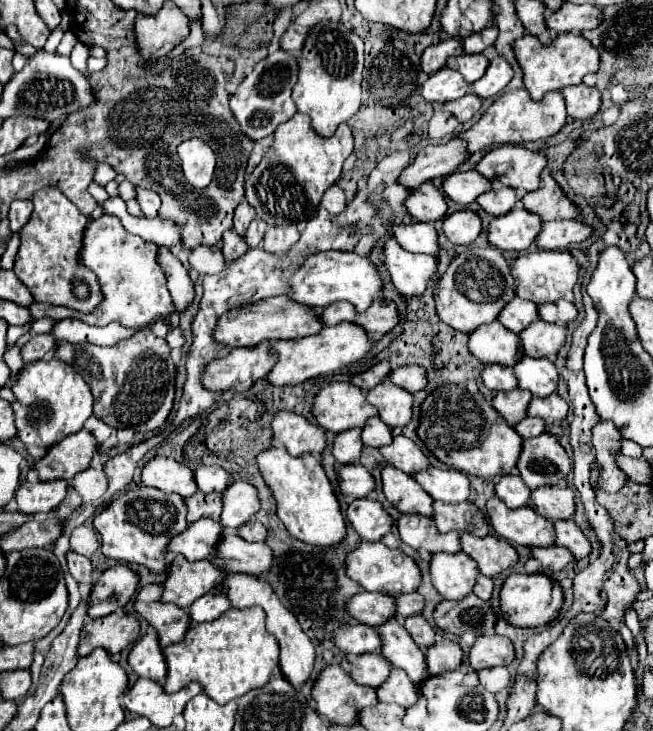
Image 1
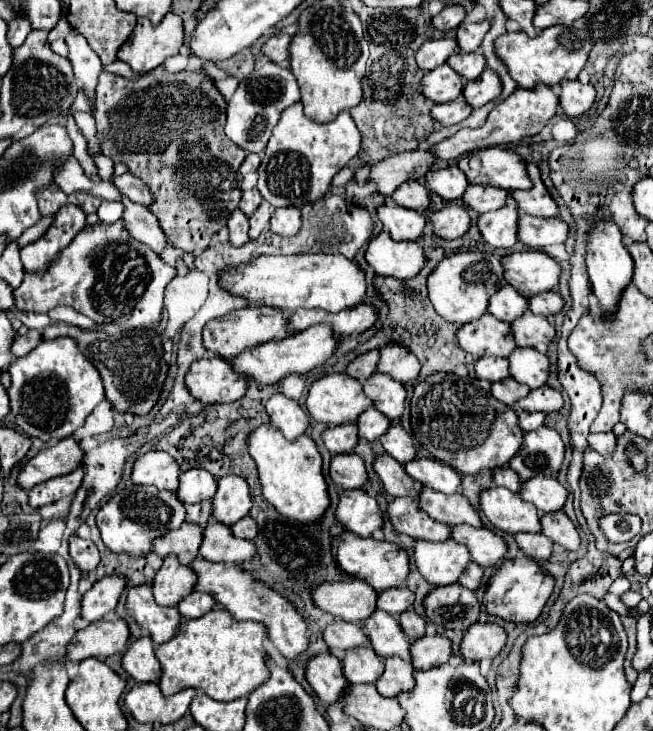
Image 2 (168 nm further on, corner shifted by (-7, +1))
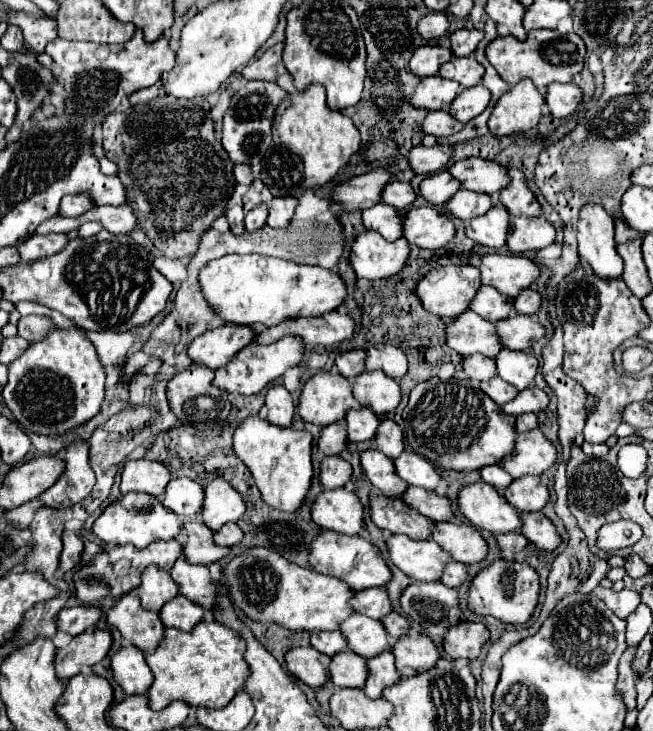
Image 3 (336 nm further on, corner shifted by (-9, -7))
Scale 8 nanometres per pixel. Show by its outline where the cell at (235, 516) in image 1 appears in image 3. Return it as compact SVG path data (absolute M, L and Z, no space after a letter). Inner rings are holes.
M216 478L204 486L204 504L200 508L200 516L212 532L226 522L236 522L244 510L246 506L242 496L226 480Z

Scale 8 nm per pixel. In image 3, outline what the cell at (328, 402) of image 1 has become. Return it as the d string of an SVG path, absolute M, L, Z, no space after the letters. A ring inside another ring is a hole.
M318 372L308 378L298 404L304 422L328 426L344 418L346 410L358 410L360 404L352 396L350 382L338 372Z

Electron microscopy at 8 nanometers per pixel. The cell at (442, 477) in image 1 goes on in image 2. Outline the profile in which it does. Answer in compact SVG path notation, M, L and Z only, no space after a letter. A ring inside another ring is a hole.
M416 458L408 464L404 464L404 470L416 482L420 482L422 486L428 486L436 492L442 492L442 494L462 492L460 474L450 466L446 466L442 462L436 462L434 458Z

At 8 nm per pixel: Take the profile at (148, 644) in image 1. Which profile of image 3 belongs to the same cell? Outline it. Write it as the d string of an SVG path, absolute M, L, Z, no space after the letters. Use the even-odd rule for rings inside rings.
M124 644L110 662L114 680L122 686L126 694L146 694L154 676L144 660L144 652L140 652L132 644Z

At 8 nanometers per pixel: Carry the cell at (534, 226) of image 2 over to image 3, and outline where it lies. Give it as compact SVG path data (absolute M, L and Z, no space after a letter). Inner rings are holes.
M512 218L506 236L506 246L512 254L524 254L528 250L542 250L554 242L554 226L542 218Z

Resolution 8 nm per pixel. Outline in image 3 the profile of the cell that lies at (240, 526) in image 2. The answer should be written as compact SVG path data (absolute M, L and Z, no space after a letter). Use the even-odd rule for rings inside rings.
M224 524L224 528L220 528L218 532L214 532L214 540L220 546L234 546L242 542L242 530L238 528L238 524Z

